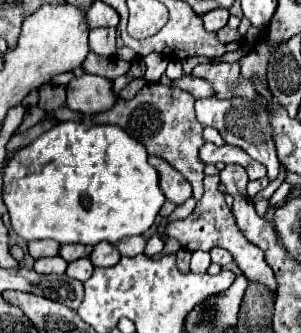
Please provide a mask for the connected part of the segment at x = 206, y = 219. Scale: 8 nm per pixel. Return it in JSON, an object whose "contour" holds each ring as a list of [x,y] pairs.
{"contour":[[[217,175],[215,177],[205,177],[203,187],[205,187],[205,193],[203,193],[201,201],[197,203],[195,211],[187,219],[179,219],[179,221],[169,223],[167,225],[167,235],[169,237],[175,237],[181,243],[181,247],[187,249],[187,251],[197,251],[197,249],[211,251],[213,247],[227,249],[233,255],[233,259],[235,259],[237,267],[241,269],[241,273],[247,277],[247,281],[249,283],[261,283],[261,285],[265,285],[265,289],[271,291],[273,301],[275,301],[275,293],[277,293],[275,275],[273,275],[271,267],[265,263],[263,251],[257,245],[251,245],[243,237],[243,233],[239,231],[239,227],[235,223],[235,217],[233,217],[229,205],[225,203],[223,193],[219,191],[219,177]]]}

